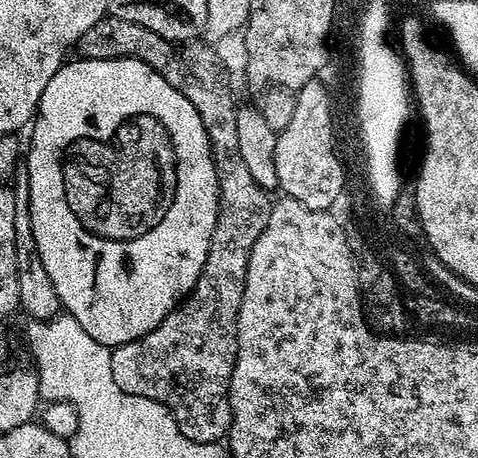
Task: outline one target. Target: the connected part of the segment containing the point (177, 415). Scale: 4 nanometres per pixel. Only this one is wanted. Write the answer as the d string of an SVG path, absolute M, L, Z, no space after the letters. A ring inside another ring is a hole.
M106 16L79 36L75 50L81 58L91 60L138 58L163 76L175 92L183 92L195 112L199 112L199 120L203 120L217 177L217 219L203 272L199 272L199 280L188 298L150 334L112 347L111 376L115 376L115 384L119 384L123 392L147 396L147 400L163 404L187 440L221 442L228 435L233 419L229 385L237 359L237 321L239 304L243 304L247 264L251 260L251 248L255 248L255 240L259 240L259 232L267 228L271 194L255 184L239 152L235 124L238 103L233 102L225 66L212 45L201 45L169 42L159 36L159 32L151 32L151 28Z

